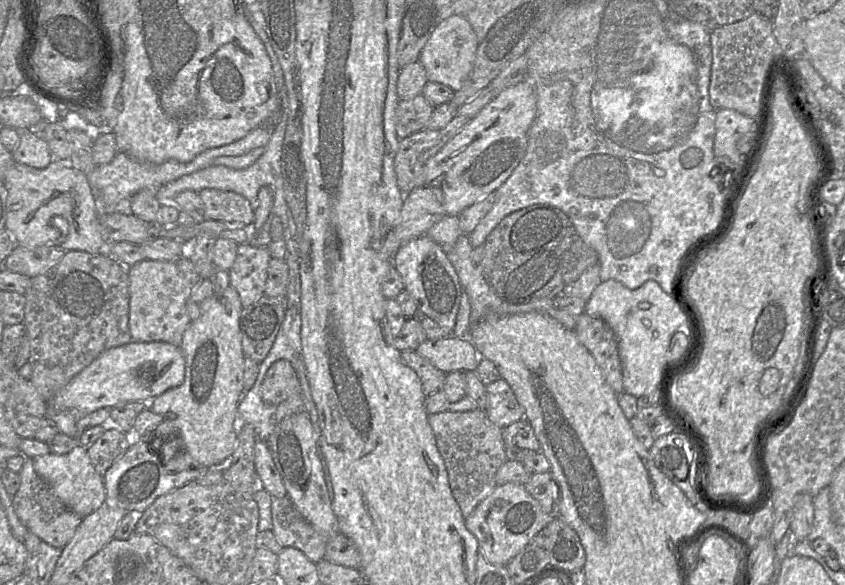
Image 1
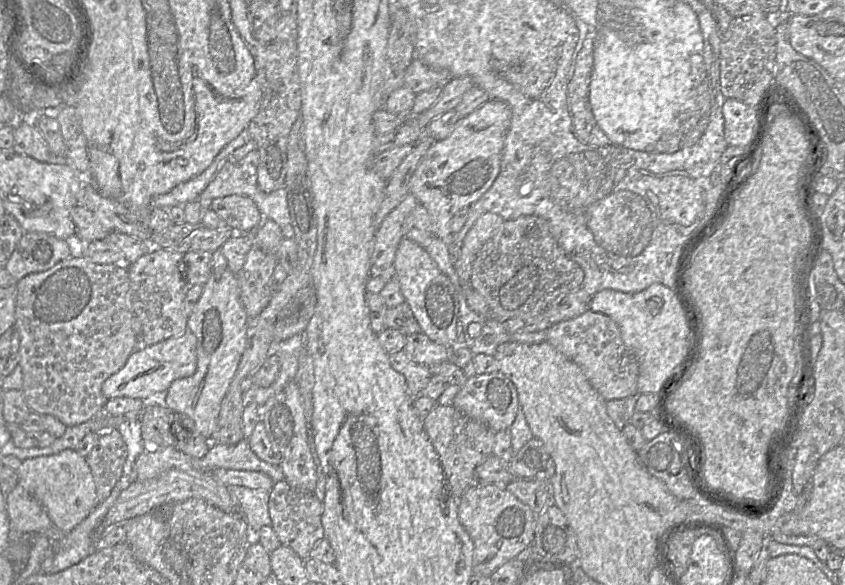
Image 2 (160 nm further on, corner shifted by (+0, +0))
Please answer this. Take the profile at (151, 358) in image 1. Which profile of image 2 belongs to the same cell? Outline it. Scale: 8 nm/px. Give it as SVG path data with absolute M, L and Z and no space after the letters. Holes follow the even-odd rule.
M190 330L153 345L139 345L125 365L112 374L102 385L106 399L115 397L138 398L146 402L160 397L177 379L192 376L197 369L197 338Z

